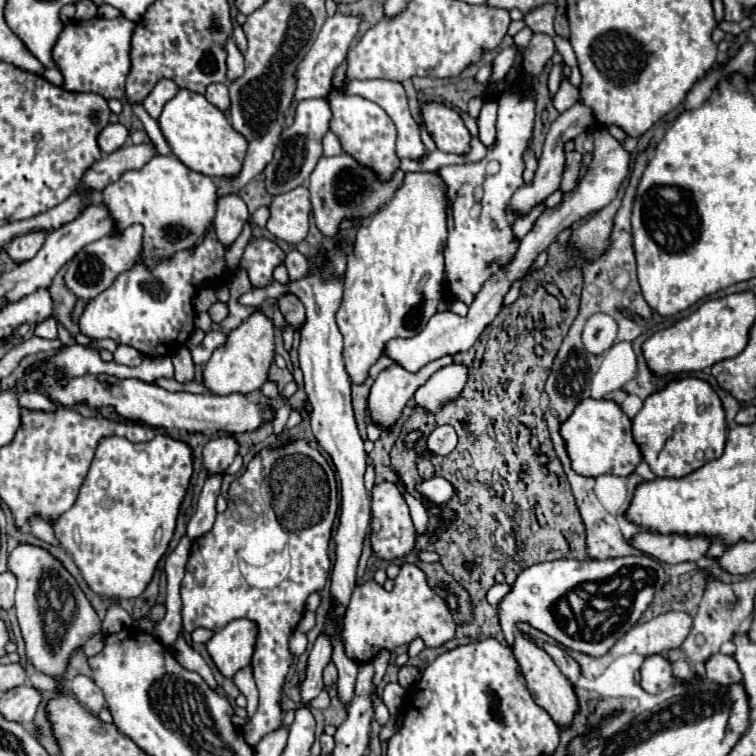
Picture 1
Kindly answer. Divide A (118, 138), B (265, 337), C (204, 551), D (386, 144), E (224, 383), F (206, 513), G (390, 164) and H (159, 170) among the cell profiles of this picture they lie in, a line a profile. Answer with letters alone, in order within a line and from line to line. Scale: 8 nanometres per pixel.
A
B E
C
D G
F
H

